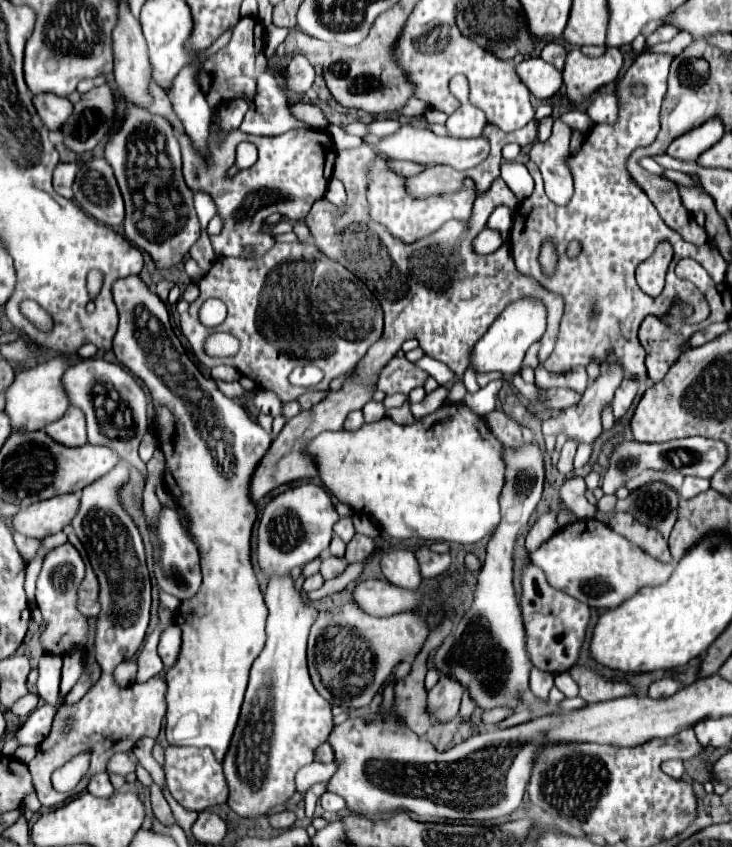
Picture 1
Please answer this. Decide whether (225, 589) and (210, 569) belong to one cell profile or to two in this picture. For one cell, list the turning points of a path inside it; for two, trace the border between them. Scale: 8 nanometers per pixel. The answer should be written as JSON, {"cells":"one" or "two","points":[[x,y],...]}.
{"cells":"one","points":[[221,578]]}

